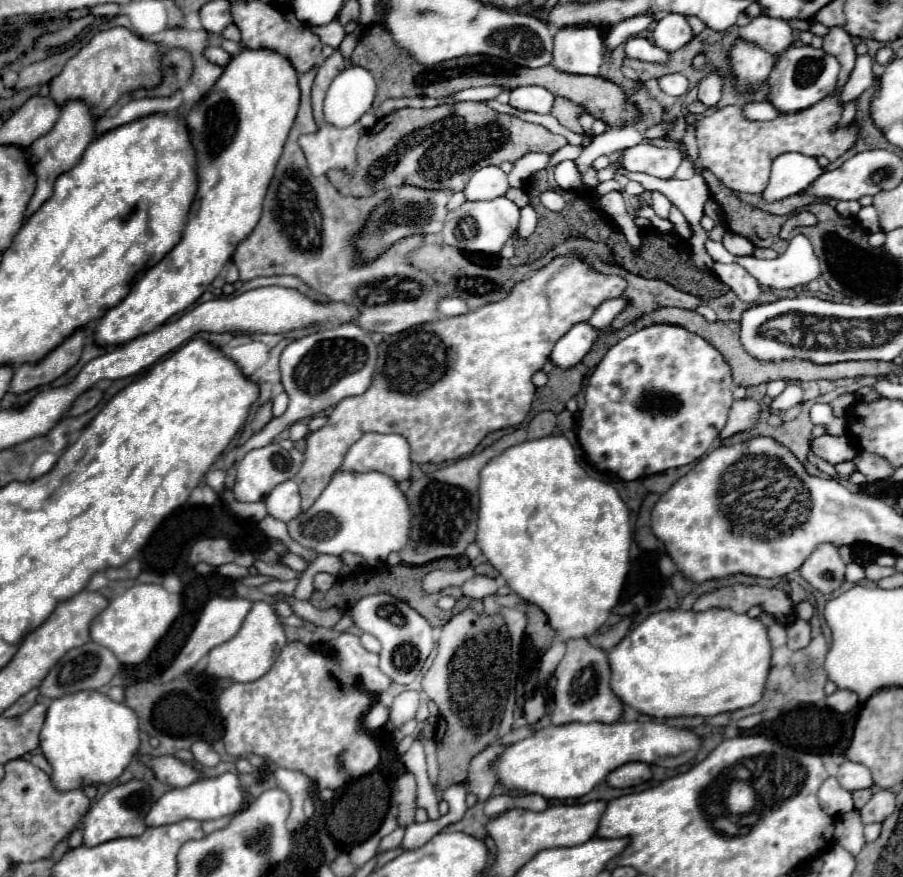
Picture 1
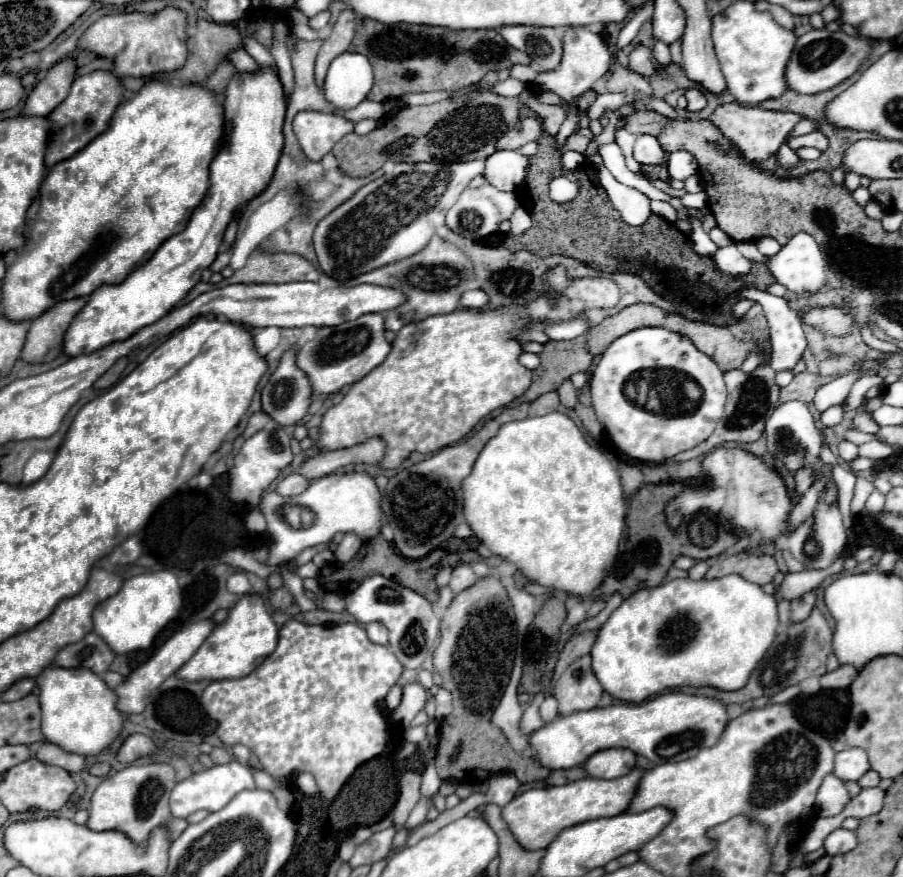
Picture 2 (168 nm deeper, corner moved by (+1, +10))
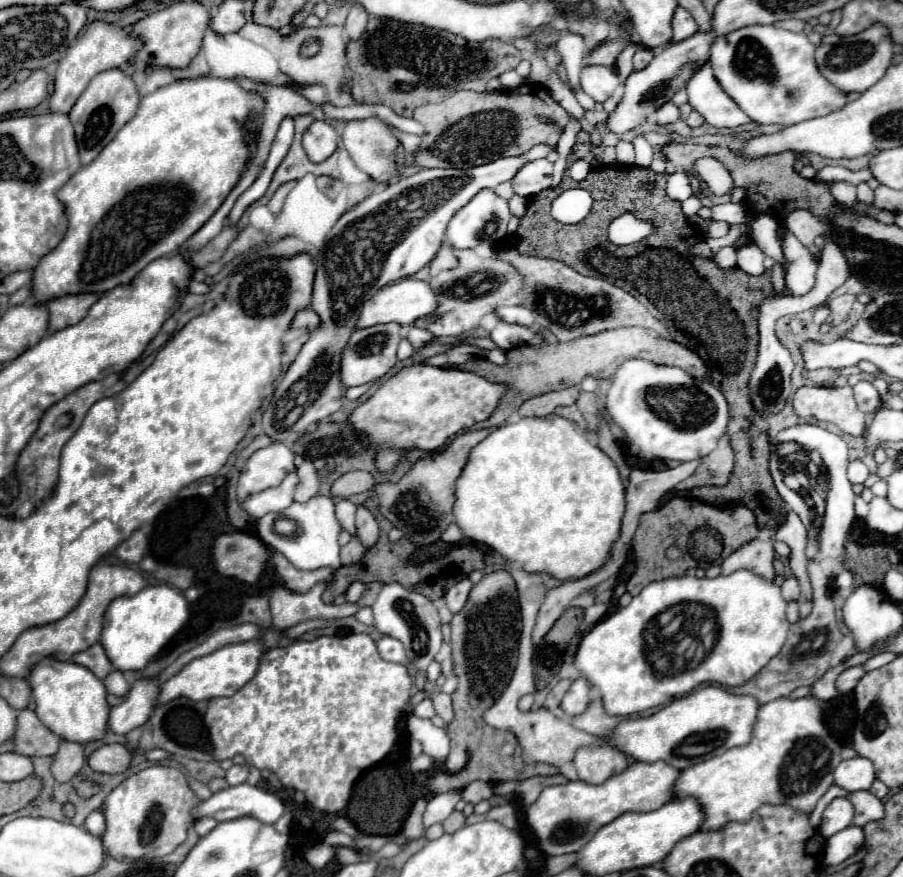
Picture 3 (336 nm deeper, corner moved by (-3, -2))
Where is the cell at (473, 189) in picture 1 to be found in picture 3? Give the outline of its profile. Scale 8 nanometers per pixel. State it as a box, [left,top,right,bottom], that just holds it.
[511,159,553,197]

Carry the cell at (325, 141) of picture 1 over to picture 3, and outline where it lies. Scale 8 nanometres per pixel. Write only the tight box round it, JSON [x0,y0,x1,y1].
[303,121,339,163]

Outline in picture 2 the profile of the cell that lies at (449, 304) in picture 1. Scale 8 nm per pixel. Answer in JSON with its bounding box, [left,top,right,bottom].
[461,291,489,309]

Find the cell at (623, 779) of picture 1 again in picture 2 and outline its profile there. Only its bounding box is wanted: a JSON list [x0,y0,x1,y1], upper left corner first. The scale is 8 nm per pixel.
[583,749,635,779]

